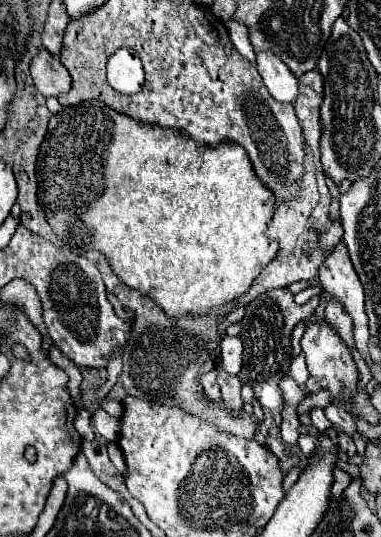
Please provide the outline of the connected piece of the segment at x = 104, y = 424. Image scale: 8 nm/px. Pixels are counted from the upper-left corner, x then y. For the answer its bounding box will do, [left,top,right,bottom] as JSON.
[92,410,120,442]

